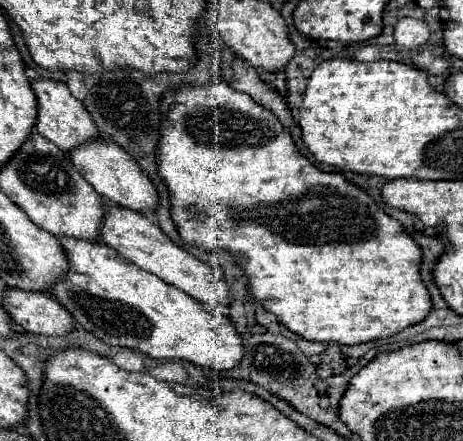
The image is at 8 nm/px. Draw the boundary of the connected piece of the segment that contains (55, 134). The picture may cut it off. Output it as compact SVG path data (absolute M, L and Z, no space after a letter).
M37 80L37 82L33 82L33 92L35 92L37 104L39 104L39 116L37 116L35 128L41 136L45 136L47 140L57 144L59 150L71 152L87 142L93 142L99 136L91 114L85 110L85 106L77 98L71 96L71 92L65 84L53 82L53 80Z

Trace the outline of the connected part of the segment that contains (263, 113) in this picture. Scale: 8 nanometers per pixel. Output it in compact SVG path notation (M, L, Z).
M213 84L213 86L203 86L203 88L183 88L183 92L175 92L175 96L167 96L163 100L167 120L163 120L163 140L159 140L159 174L167 182L169 194L171 194L171 214L173 222L179 230L179 235L189 244L197 244L199 248L205 250L227 250L233 252L247 278L249 278L249 290L259 300L259 304L265 306L265 310L273 312L281 324L285 324L291 332L303 336L305 340L313 342L337 342L337 344L361 344L361 342L375 342L381 338L389 338L417 322L423 322L433 304L431 296L421 280L421 260L423 260L423 250L419 244L411 238L409 232L391 218L365 190L349 182L343 174L339 172L323 172L315 168L295 146L295 140L285 128L279 118L269 112L267 108L259 106L251 96L233 90L229 84Z

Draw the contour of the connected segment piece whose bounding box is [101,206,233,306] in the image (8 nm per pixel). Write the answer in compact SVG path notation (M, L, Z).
M111 206L107 208L105 222L101 226L103 242L111 248L115 248L119 254L123 254L127 260L137 264L139 268L159 276L163 282L183 290L185 294L193 296L199 302L205 302L209 306L229 306L233 302L233 296L229 292L229 286L225 282L225 272L219 266L211 266L195 256L191 256L187 250L177 246L163 230L153 224L147 216L133 212L129 208Z

